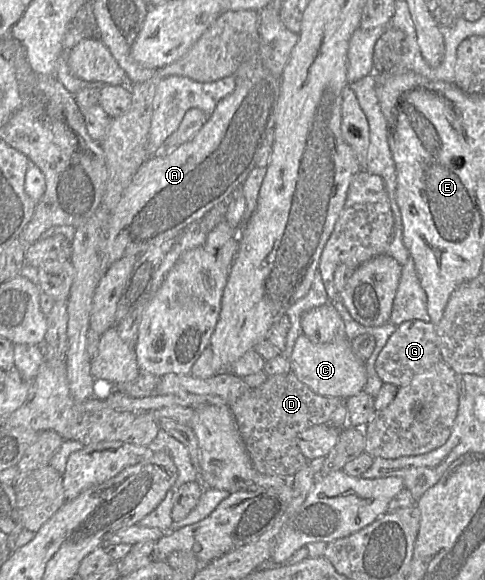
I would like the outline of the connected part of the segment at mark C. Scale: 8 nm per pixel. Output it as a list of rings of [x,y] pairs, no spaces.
[[[302,333],[295,342],[290,365],[296,377],[314,393],[347,400],[364,390],[366,365],[356,357],[347,338],[325,344],[315,344]]]

